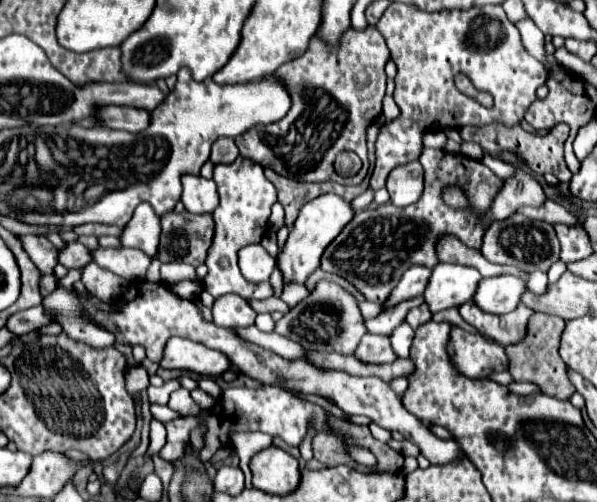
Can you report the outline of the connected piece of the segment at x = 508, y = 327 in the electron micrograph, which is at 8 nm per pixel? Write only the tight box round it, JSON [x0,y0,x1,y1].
[459,302,533,346]

